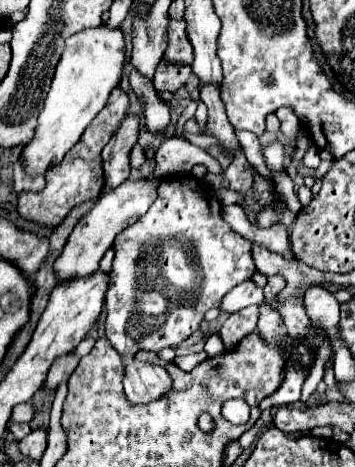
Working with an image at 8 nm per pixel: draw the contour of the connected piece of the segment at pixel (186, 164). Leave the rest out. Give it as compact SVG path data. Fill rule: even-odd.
M161 135L161 145L155 153L155 169L147 179L157 179L165 175L187 175L193 165L203 163L209 173L223 175L221 165L205 149L199 149L177 135Z

